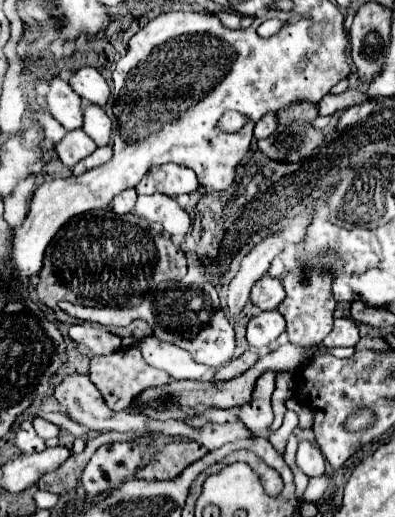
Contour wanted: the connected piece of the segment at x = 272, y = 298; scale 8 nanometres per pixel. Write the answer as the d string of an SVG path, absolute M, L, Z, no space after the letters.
M262 277L260 281L254 283L254 289L250 291L250 301L258 305L262 311L276 309L284 297L286 295L284 295L282 283L274 277Z

